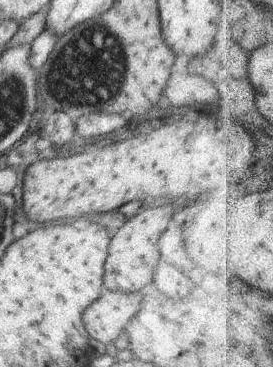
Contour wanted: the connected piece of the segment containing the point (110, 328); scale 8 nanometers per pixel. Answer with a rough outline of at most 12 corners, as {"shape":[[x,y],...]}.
{"shape":[[107,291],[85,309],[90,338],[105,345],[139,311],[133,293]]}

